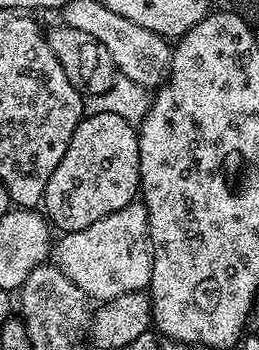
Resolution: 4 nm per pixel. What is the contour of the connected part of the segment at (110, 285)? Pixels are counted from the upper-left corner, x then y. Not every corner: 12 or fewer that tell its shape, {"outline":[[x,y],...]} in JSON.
{"outline":[[148,210],[61,233],[55,265],[89,299],[147,287]]}

